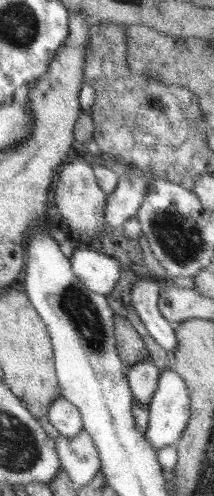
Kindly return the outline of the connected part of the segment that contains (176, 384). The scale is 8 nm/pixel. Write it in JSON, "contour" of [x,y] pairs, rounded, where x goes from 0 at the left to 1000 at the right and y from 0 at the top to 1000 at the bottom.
{"contour":[[[794,740],[748,752],[734,784],[692,821],[696,849],[682,875],[687,889],[729,907],[822,895],[874,861],[888,843],[888,802],[874,772],[827,754],[818,742]]]}

